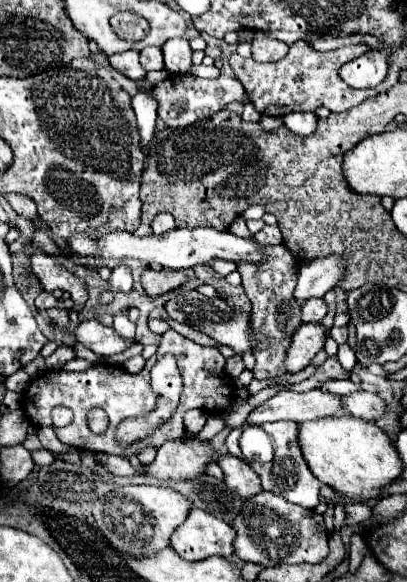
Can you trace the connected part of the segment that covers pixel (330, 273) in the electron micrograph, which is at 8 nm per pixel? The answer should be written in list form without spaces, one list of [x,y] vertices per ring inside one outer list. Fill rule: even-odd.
[[[336,254],[304,262],[300,266],[294,298],[300,302],[308,298],[322,298],[328,290],[338,286],[338,282],[344,278],[344,272],[346,260]]]

